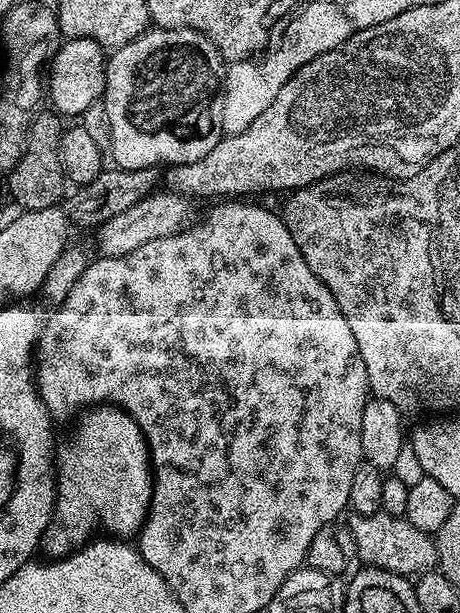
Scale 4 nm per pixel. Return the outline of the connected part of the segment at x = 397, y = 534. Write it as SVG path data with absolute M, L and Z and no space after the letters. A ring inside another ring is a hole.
M380 513L378 515L352 514L350 518L349 526L353 539L357 541L360 564L408 577L418 577L424 571L436 570L439 558L434 538L421 533L421 529L413 529L413 525L409 525L405 517L399 518Z

